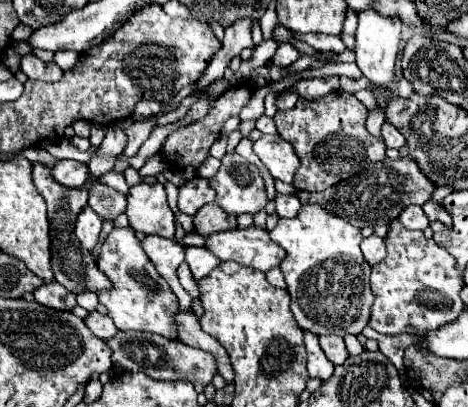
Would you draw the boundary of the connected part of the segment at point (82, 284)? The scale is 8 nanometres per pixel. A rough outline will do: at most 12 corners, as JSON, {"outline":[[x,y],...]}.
{"outline":[[34,164],[48,204],[52,272],[74,296],[110,288],[70,230],[88,190],[64,188]]}

